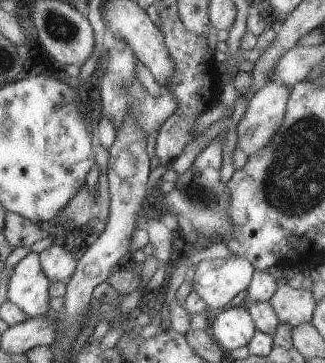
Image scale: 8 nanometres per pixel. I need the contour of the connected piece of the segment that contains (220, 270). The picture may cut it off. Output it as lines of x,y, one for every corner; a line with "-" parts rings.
242,257
204,259
195,264
191,283
207,307
216,311
250,284
254,271

